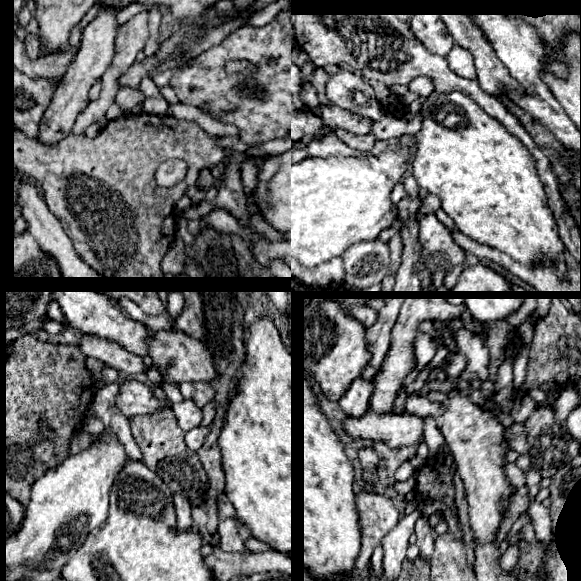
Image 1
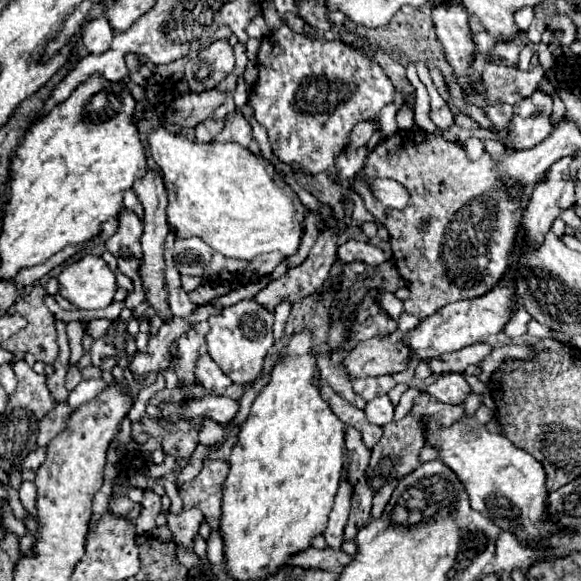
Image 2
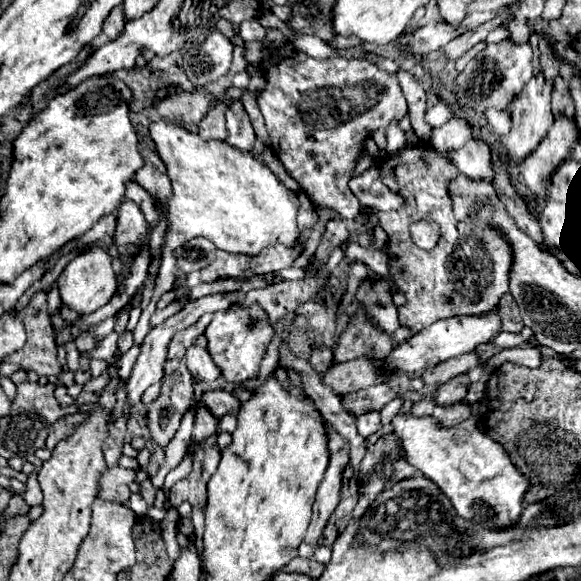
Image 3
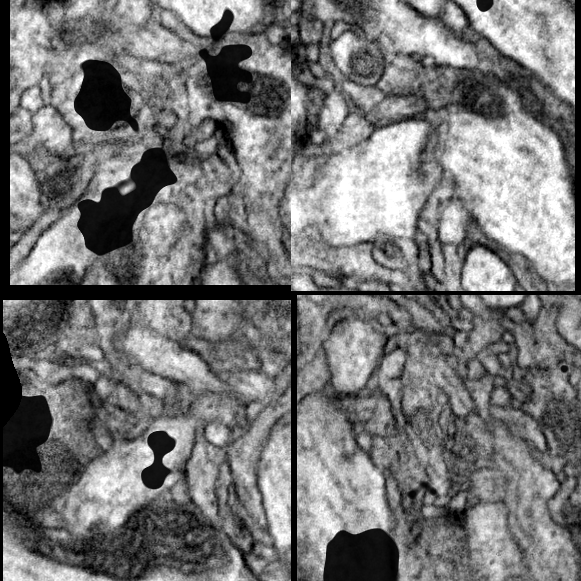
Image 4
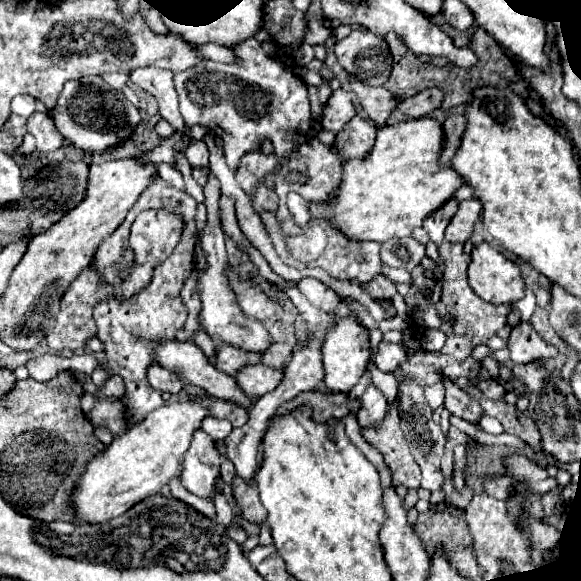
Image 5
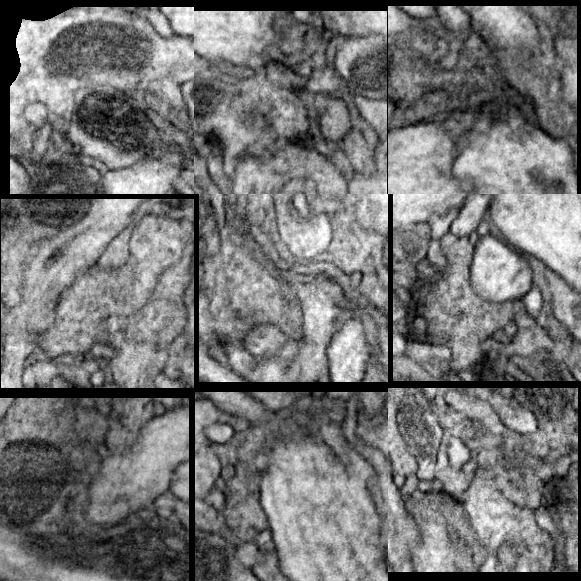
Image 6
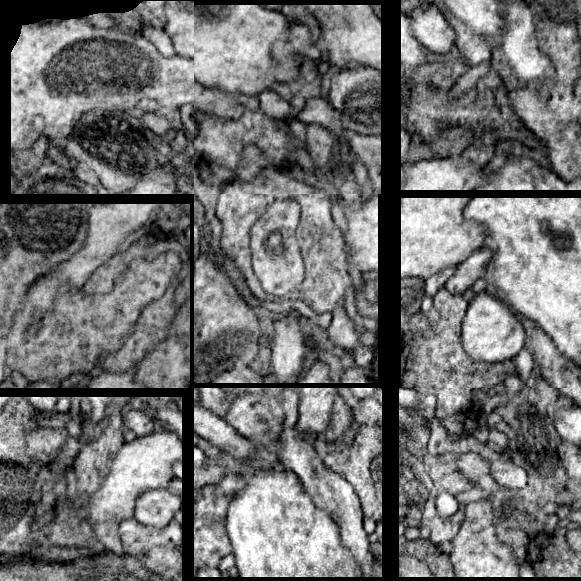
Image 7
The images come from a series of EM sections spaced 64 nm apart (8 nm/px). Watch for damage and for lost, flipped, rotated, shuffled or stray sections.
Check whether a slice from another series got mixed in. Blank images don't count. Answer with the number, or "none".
none

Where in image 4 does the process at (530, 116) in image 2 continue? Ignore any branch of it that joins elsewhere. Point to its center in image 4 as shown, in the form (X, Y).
(55, 133)

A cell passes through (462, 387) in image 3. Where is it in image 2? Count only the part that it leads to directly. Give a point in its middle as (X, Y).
(450, 390)

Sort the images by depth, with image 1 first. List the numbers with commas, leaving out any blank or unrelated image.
1, 2, 3, 4, 5, 6, 7

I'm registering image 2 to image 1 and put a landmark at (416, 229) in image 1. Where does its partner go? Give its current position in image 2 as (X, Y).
(149, 225)

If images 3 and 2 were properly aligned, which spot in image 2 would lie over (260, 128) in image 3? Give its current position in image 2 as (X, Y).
(257, 124)

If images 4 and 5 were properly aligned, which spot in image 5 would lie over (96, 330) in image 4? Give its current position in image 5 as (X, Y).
(93, 321)

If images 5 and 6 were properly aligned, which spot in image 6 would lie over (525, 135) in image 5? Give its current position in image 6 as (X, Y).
(521, 140)

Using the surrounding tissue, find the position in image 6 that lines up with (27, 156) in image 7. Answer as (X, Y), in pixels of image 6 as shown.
(31, 145)

